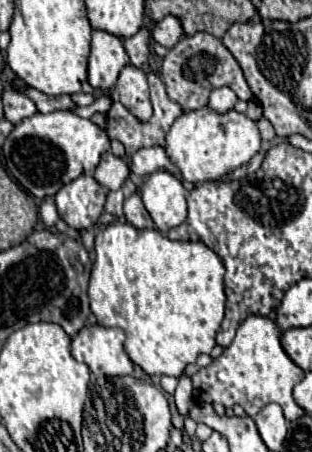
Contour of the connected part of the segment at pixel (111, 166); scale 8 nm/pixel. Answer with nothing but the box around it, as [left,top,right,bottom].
[95,152,129,190]

